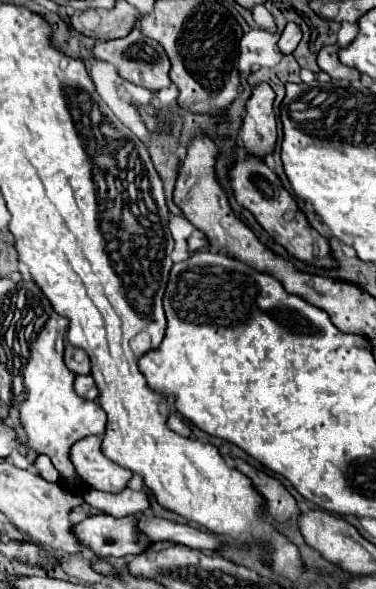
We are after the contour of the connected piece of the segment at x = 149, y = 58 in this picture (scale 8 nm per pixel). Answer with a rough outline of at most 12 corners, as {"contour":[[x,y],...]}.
{"contour":[[137,26],[91,54],[151,92],[169,88],[163,46]]}

